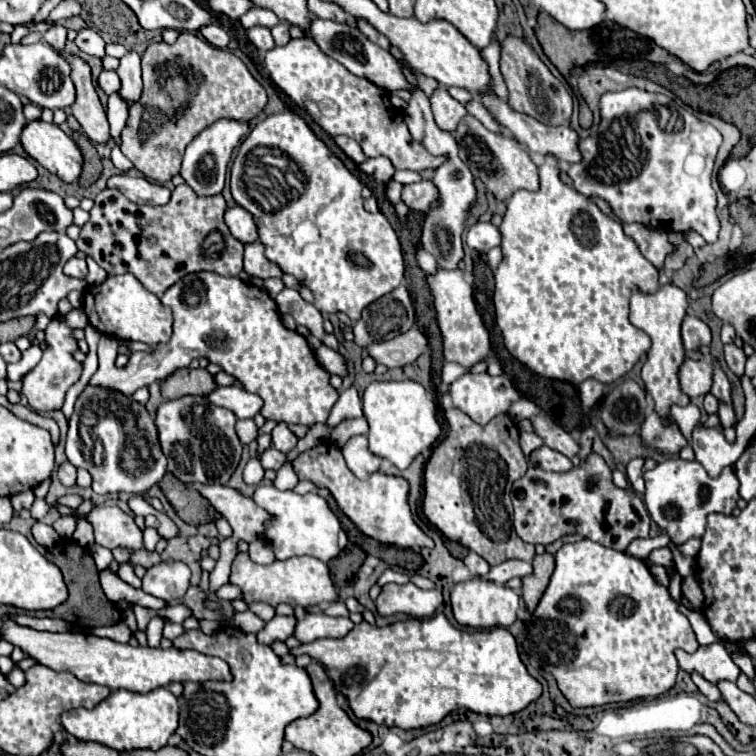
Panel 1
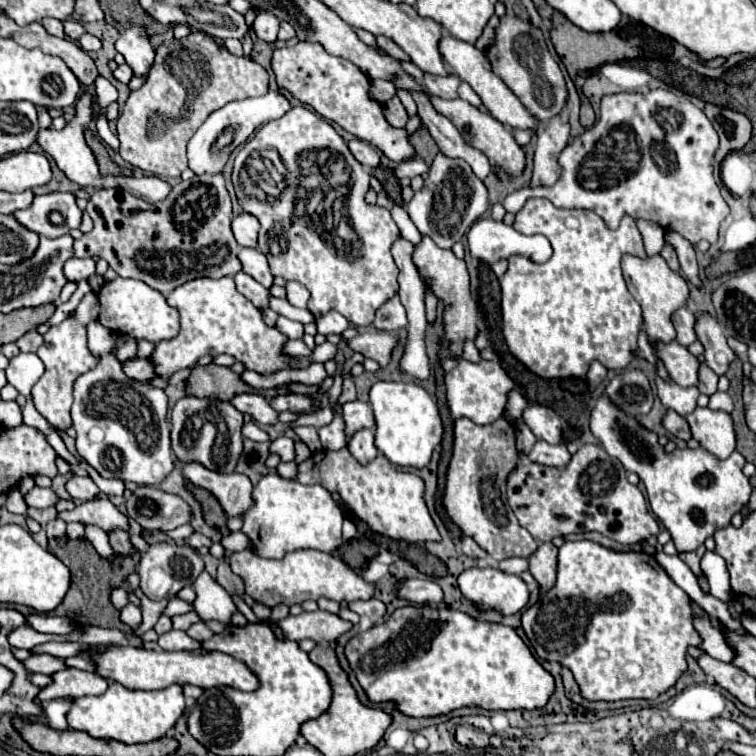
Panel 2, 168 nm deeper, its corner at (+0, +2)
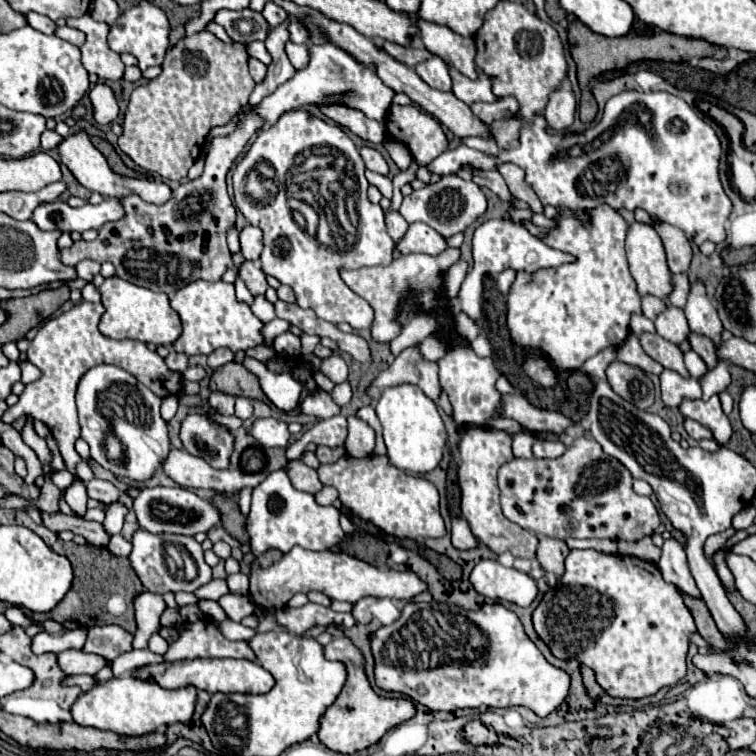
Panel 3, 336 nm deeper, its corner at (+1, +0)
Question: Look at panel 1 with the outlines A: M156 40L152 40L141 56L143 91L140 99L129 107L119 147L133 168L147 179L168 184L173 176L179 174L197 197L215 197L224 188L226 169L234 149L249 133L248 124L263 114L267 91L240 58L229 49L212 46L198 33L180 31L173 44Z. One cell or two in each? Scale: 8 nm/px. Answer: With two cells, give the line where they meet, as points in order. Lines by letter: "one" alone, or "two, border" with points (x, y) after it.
A: two, border (247, 125), (224, 118), (214, 121), (185, 148), (179, 173)

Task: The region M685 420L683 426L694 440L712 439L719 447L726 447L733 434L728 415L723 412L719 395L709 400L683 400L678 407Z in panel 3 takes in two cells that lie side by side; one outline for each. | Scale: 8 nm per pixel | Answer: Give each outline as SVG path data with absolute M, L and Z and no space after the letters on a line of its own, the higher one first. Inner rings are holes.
M719 395L711 396L707 401L683 400L678 409L685 419L695 420L711 431L712 440L715 440L719 447L726 447L731 440L732 424L728 415L723 412Z
M687 418L683 422L683 426L685 431L687 431L687 434L694 440L701 441L702 438L712 439L711 431L701 426L699 422L695 422L695 420L690 420L690 418Z

